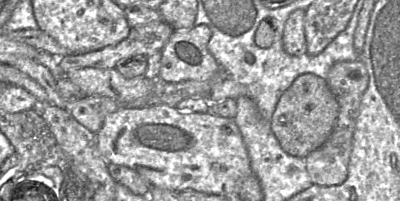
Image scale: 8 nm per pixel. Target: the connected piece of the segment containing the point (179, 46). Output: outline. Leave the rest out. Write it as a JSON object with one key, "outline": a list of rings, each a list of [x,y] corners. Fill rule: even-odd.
{"outline":[[[204,24],[175,30],[161,50],[159,79],[171,83],[202,81],[219,71],[220,65],[207,48],[210,38],[211,30]]]}

